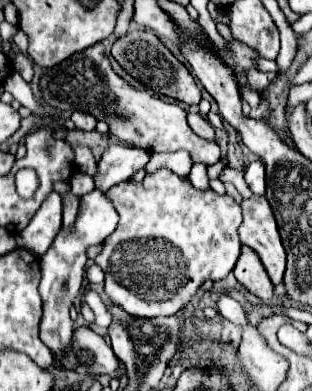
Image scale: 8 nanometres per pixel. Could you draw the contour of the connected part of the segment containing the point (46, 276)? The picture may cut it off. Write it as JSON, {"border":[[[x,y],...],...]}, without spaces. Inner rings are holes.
{"border":[[[93,190],[81,198],[79,216],[73,230],[59,232],[51,248],[39,258],[39,266],[43,274],[41,286],[39,286],[39,292],[43,298],[43,320],[39,328],[41,328],[41,340],[51,352],[61,352],[63,348],[71,344],[73,322],[69,318],[69,306],[73,304],[85,276],[85,262],[87,262],[85,250],[91,244],[101,244],[115,230],[117,220],[119,216],[115,208],[111,208],[111,202],[107,200],[107,196],[99,190]]]}

